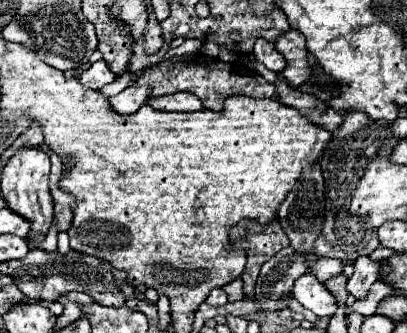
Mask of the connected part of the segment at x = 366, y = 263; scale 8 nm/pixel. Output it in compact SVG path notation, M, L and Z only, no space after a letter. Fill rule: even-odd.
M357 257L353 267L353 275L347 283L347 291L355 297L355 299L363 299L369 291L369 287L379 279L379 265L381 261L373 261L369 257Z

